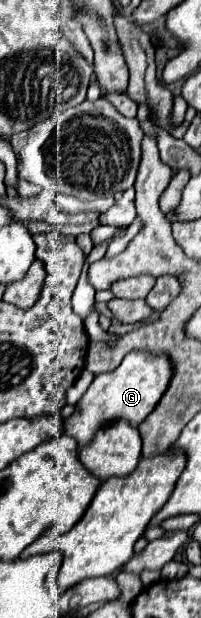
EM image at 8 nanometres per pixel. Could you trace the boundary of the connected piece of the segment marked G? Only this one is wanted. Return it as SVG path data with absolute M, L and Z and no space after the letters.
M145 350L129 352L121 366L107 374L97 374L83 394L83 398L77 402L77 412L65 420L65 434L77 438L79 448L89 444L93 434L103 428L105 424L113 420L129 420L133 426L139 426L159 404L161 396L169 388L169 382L173 378L173 364L165 354L151 354Z

